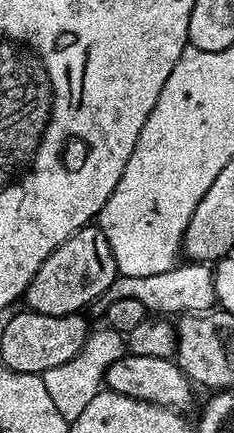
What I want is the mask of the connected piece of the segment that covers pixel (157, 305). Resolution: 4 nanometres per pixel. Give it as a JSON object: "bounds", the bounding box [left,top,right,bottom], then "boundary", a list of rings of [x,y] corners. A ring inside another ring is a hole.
{"bounds":[88,261,215,317],"boundary":[[[182,261],[165,273],[155,273],[149,277],[124,277],[119,275],[108,285],[101,297],[91,303],[88,311],[91,316],[105,316],[108,305],[112,301],[120,301],[124,297],[133,297],[140,301],[144,309],[154,317],[181,317],[187,313],[201,313],[215,306],[214,272],[205,263]]]}

